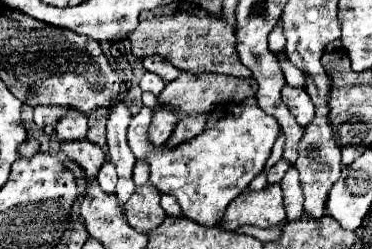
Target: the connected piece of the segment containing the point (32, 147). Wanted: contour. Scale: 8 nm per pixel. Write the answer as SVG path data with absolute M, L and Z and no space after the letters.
M26 139L20 147L18 147L18 153L22 159L32 159L36 153L40 153L40 141L36 139Z

